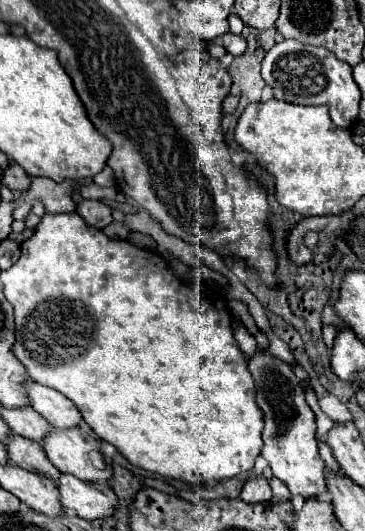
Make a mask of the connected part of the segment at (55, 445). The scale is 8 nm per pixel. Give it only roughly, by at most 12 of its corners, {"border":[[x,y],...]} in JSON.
{"border":[[78,426],[50,430],[42,442],[52,464],[82,480],[108,480],[88,460],[98,440]]}

